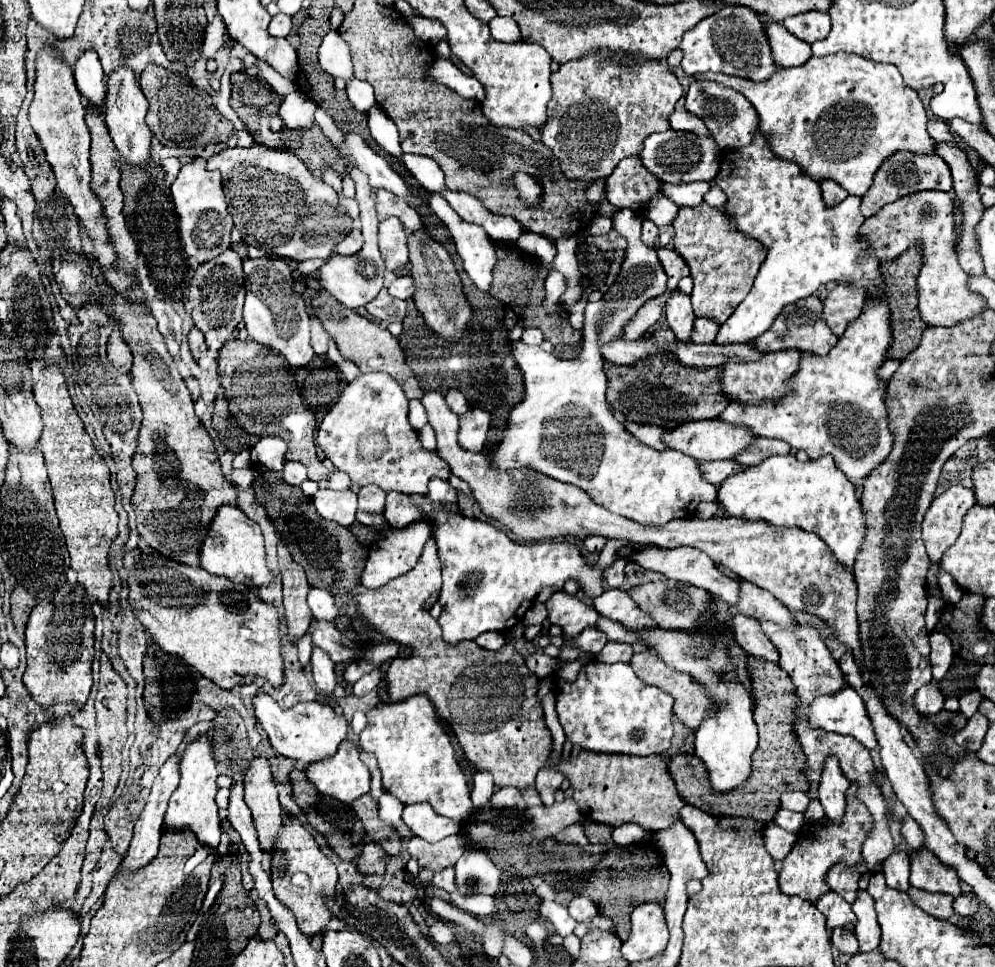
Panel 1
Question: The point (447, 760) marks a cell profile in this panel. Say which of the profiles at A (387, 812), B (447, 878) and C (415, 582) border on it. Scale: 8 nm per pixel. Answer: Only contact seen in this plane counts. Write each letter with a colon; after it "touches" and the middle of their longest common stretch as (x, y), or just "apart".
A: touches (396, 797)
B: apart
C: touches (428, 699)

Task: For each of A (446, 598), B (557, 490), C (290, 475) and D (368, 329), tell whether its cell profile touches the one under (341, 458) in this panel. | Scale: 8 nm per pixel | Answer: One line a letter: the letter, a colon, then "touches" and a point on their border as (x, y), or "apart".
A: touches (417, 493)
B: touches (444, 460)
C: apart
D: touches (393, 378)

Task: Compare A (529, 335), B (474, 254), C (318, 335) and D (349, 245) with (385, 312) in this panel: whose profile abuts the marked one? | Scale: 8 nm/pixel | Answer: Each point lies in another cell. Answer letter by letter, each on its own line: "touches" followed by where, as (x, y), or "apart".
A: apart
B: apart
C: apart
D: apart

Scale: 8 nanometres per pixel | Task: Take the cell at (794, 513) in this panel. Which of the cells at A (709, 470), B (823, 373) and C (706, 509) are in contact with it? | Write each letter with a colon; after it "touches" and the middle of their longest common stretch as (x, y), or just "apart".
A: touches (731, 477)
B: touches (837, 468)
C: touches (720, 504)

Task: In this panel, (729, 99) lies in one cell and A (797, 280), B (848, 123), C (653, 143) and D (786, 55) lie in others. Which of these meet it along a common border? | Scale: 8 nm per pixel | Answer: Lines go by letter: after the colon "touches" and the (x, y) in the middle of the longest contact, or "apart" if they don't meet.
A: touches (743, 146)
B: touches (739, 92)
C: touches (716, 143)
D: apart

